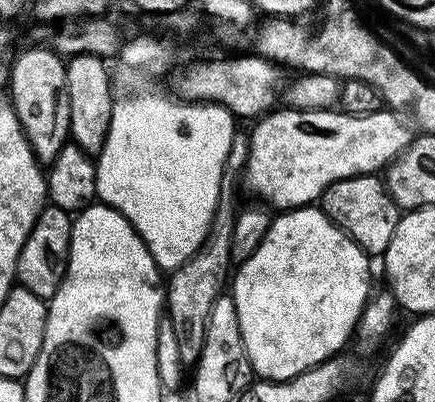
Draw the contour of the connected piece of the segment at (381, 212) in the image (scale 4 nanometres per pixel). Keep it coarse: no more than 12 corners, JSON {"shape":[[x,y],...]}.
{"shape":[[378,175],[322,192],[320,208],[367,255],[382,255],[400,218]]}

